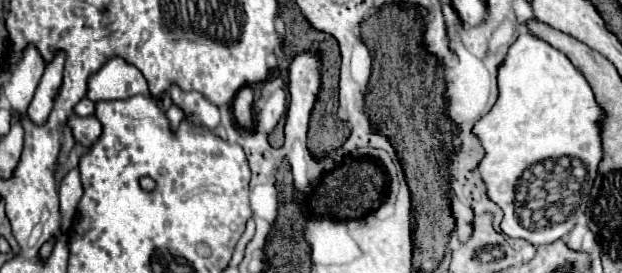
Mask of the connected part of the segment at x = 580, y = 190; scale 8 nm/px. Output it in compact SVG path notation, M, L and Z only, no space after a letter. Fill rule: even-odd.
M527 30L519 34L499 64L497 84L499 98L495 106L473 126L473 134L485 152L475 172L485 182L489 200L493 200L503 210L501 232L505 236L523 238L533 246L551 244L571 232L577 222L573 212L581 212L583 200L587 202L591 184L597 176L599 160L603 158L597 124L603 118L603 110L595 104L591 86L587 84L585 76L567 60L567 56L551 48L547 42L531 36ZM547 162L553 162L553 168L545 168Z

